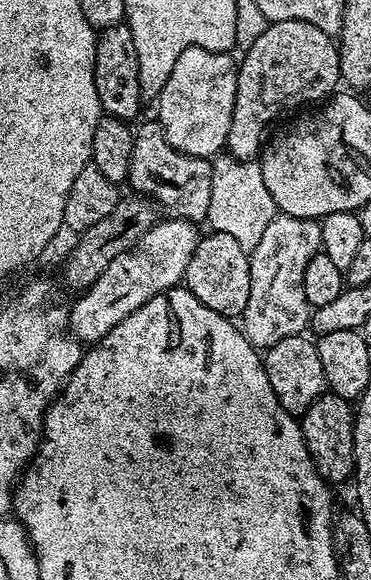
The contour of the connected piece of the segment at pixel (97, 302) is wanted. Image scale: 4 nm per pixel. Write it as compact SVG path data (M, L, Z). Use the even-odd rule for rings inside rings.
M157 220L130 251L113 259L95 283L77 296L80 298L68 310L69 333L81 343L101 341L107 333L114 331L114 327L118 327L118 323L122 323L122 319L126 319L126 315L138 311L142 303L154 299L154 295L177 288L184 280L190 255L194 255L198 240L196 229L197 226L190 221Z

